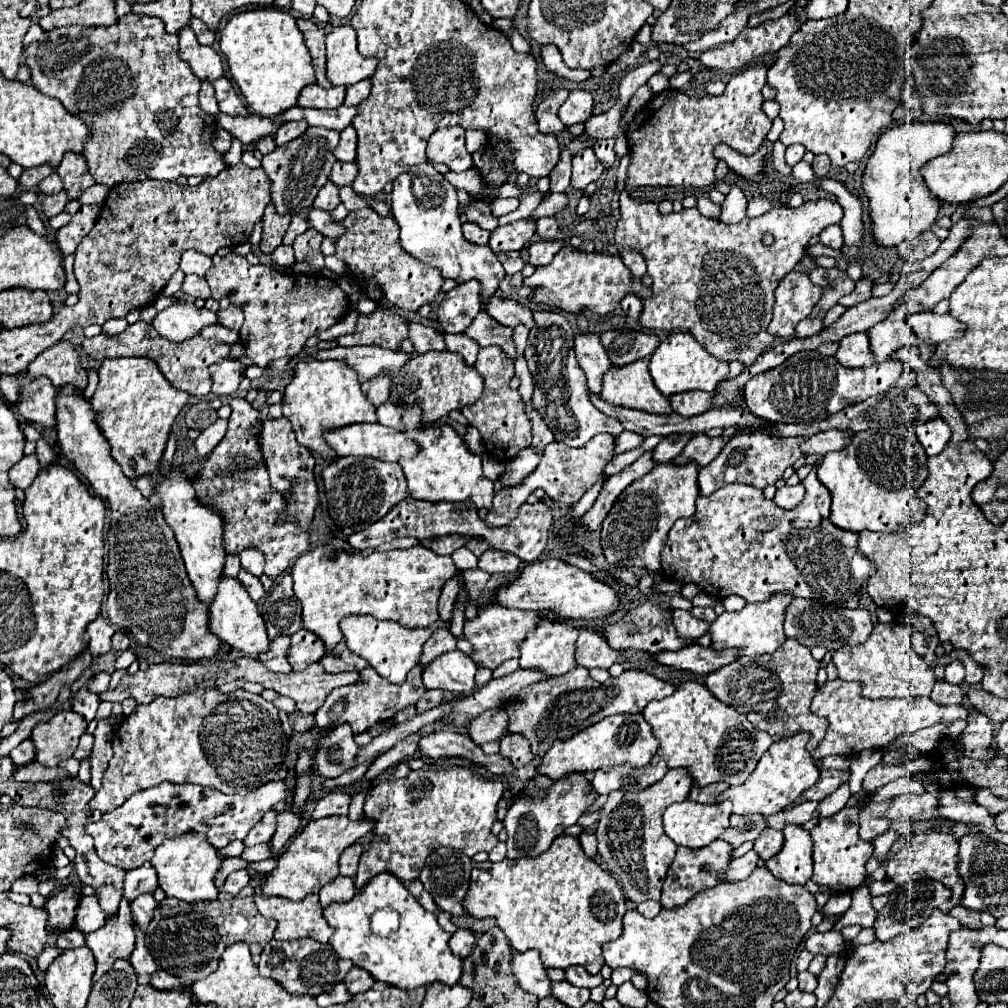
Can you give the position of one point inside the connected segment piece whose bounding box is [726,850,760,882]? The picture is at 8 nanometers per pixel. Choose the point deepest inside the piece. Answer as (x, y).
(742, 867)

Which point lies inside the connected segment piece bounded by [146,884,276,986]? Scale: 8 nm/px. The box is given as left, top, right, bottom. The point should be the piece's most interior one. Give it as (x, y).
(187, 940)

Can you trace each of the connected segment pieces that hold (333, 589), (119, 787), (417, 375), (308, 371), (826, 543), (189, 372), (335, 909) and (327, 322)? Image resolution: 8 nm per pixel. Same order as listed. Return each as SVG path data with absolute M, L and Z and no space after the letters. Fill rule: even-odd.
M316 546L310 552L304 552L296 564L292 566L294 576L294 594L302 604L302 624L306 630L320 636L326 644L326 652L334 648L342 640L342 632L338 622L346 614L370 614L378 620L394 620L408 628L430 626L438 620L438 596L440 588L448 578L456 574L454 562L450 556L438 556L426 546L414 546L408 550L388 550L388 552L372 552L370 556L356 556L342 550L334 550L330 546Z
M198 688L176 698L158 696L150 704L138 704L136 710L122 718L114 730L114 756L102 778L102 788L90 800L90 808L110 812L124 804L128 796L152 788L160 782L200 784L216 788L224 794L246 794L274 778L274 772L284 762L284 732L278 718L278 708L266 702L260 694L234 690L222 694L218 688Z
M426 352L408 360L404 368L392 376L392 402L394 404L418 404L422 406L422 422L430 424L446 416L450 410L460 410L474 404L482 394L482 376L474 366L468 366L462 356L454 352Z
M306 354L294 366L294 376L284 388L282 412L290 420L296 432L296 440L328 460L334 460L336 456L322 440L322 432L356 422L376 422L374 410L374 404L370 404L370 400L360 390L356 372L340 360L318 360L312 354Z
M812 468L812 472L804 478L804 488L806 488L806 496L802 500L802 504L798 504L798 508L792 508L792 510L784 510L784 508L778 508L772 500L764 498L762 490L754 488L754 486L746 486L746 484L726 484L724 488L716 490L714 494L710 496L698 496L696 500L696 512L692 518L684 518L684 520L676 520L670 534L668 534L668 540L664 544L664 550L662 550L662 576L668 580L668 582L696 582L700 584L700 588L708 594L708 596L716 596L720 600L724 600L726 596L730 594L736 594L736 596L742 596L746 602L760 602L760 600L766 600L770 594L774 592L794 592L794 596L800 596L800 598L810 598L814 602L826 602L826 604L836 604L836 606L846 606L846 608L856 608L858 606L858 600L860 600L860 590L862 590L862 584L876 572L876 566L872 560L868 560L856 546L858 542L858 534L856 532L846 532L842 528L834 528L834 524L830 524L830 494L828 490L820 484L820 480L816 478L816 470Z
M134 322L130 324L124 332L116 334L116 336L108 336L108 334L98 334L94 338L84 338L82 342L84 352L94 358L94 360L104 360L104 358L120 358L120 356L144 356L144 358L152 358L156 360L160 372L166 376L166 380L184 392L190 392L192 396L206 396L210 394L210 374L208 374L208 366L226 358L230 344L224 342L216 342L216 340L204 340L200 336L192 336L190 340L184 342L172 342L162 338L152 324L148 322Z
M382 872L374 878L368 880L368 884L364 888L360 888L352 900L348 902L332 902L328 908L324 908L324 918L326 922L334 928L334 934L330 938L330 944L334 946L336 954L340 958L348 958L354 962L354 966L360 966L364 970L368 970L376 980L380 982L388 982L392 986L398 986L398 988L418 988L418 986L428 986L432 982L444 982L448 986L456 984L460 980L460 974L462 974L462 958L454 956L448 948L448 940L450 940L450 934L444 932L438 922L436 922L436 914L424 910L418 900L406 890L406 886L390 872ZM378 908L394 908L398 914L400 914L400 928L390 934L388 938L378 938L370 932L370 916L378 910Z
M236 254L214 256L212 262L214 262L212 268L204 276L206 282L210 284L212 298L214 300L228 298L234 306L240 306L244 310L246 322L240 328L240 344L244 346L246 356L262 370L268 370L274 360L298 356L304 350L308 338L318 336L320 332L328 330L330 326L340 322L346 316L346 312L350 310L350 300L348 300L346 292L340 288L340 284L322 274L294 274L294 272L280 274L262 264L252 266L244 256L236 256Z

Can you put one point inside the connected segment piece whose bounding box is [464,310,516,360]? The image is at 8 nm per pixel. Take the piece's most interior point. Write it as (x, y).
(486, 331)

